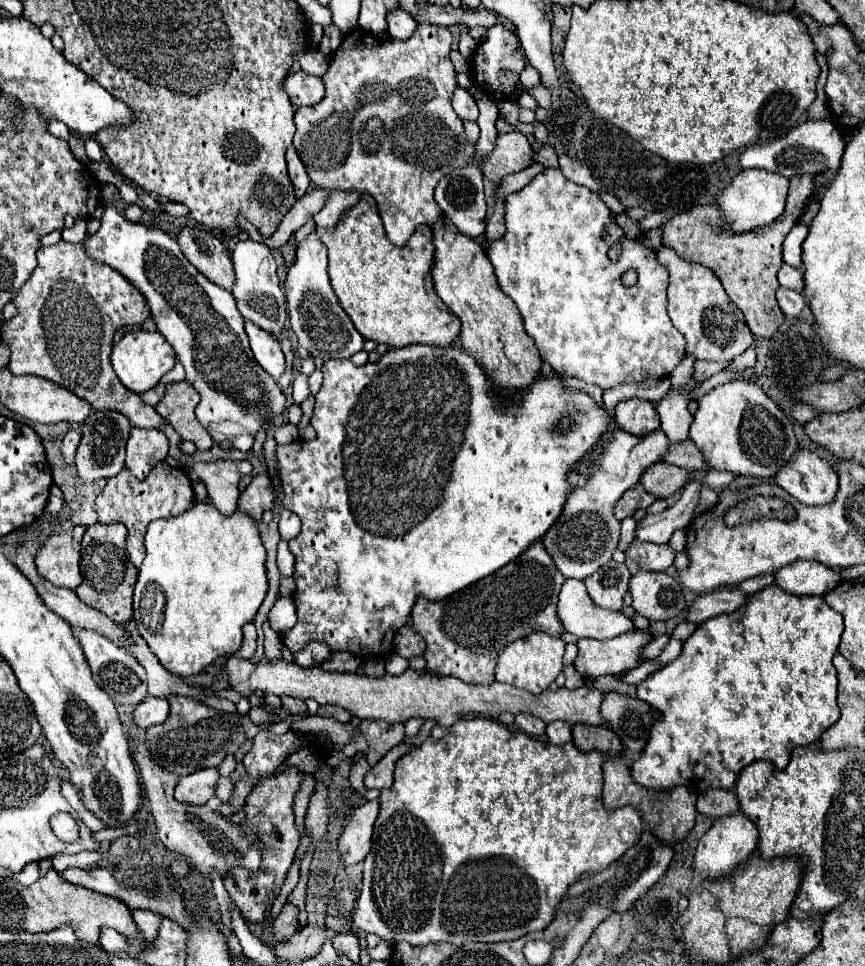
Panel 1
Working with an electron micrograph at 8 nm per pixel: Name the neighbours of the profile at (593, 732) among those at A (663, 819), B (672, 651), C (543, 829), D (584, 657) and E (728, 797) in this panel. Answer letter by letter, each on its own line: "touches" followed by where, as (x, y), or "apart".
A: touches (614, 755)
B: apart
C: touches (588, 751)
D: apart
E: apart

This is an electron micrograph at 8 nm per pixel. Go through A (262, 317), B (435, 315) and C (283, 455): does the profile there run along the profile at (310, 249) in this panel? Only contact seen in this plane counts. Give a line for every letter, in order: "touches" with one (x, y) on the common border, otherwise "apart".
A: touches (286, 304)
B: touches (333, 288)
C: touches (337, 358)

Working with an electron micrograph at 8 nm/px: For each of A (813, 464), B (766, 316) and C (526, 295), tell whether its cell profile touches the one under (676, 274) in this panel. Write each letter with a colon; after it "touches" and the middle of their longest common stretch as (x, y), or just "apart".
A: apart
B: touches (719, 281)
C: touches (667, 303)

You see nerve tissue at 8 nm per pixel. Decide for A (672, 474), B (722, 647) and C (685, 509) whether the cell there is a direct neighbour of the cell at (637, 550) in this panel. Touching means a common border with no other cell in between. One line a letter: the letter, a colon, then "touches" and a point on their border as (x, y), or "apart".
A: apart
B: apart
C: touches (651, 541)

